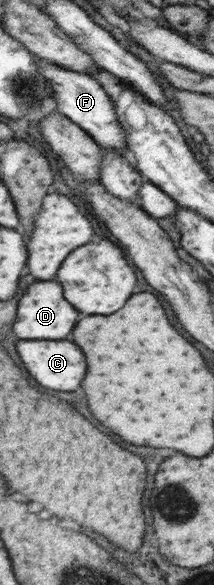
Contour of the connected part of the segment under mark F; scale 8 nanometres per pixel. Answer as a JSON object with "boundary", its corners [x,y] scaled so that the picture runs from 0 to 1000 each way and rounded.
{"boundary":[[[182,101],[168,108],[192,126],[243,145],[266,171],[266,186],[285,195],[313,198],[341,210],[397,222],[477,255],[519,255],[519,258],[584,267],[607,265],[575,215],[565,215],[565,209],[547,202],[547,191],[537,191],[537,178],[463,140],[444,138],[416,126],[294,118],[285,111],[257,111],[220,101]]]}

